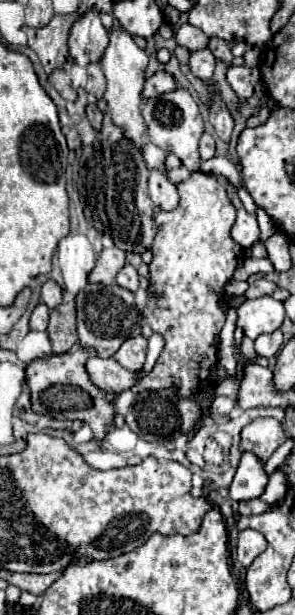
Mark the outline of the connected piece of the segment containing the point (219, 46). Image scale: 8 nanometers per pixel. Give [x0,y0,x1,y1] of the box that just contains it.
[208,37,233,67]

